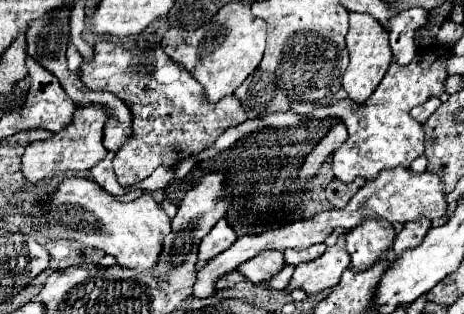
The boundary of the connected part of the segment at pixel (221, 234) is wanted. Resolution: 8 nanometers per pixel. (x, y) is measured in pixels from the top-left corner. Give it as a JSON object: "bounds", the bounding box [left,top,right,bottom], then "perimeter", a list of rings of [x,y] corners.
{"bounds":[198,219,236,261],"perimeter":[[[220,219],[220,221],[212,227],[212,231],[202,239],[200,251],[198,251],[198,259],[200,259],[200,261],[210,261],[210,259],[214,259],[218,253],[222,253],[224,249],[228,249],[234,241],[236,241],[236,233],[234,233],[232,227],[226,223],[226,219]]]}

